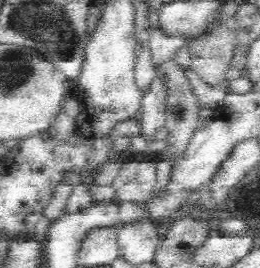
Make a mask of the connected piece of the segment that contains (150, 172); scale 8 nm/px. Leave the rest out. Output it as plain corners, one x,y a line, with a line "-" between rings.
127,160
116,174
112,186
117,202
145,203
155,188
155,161

